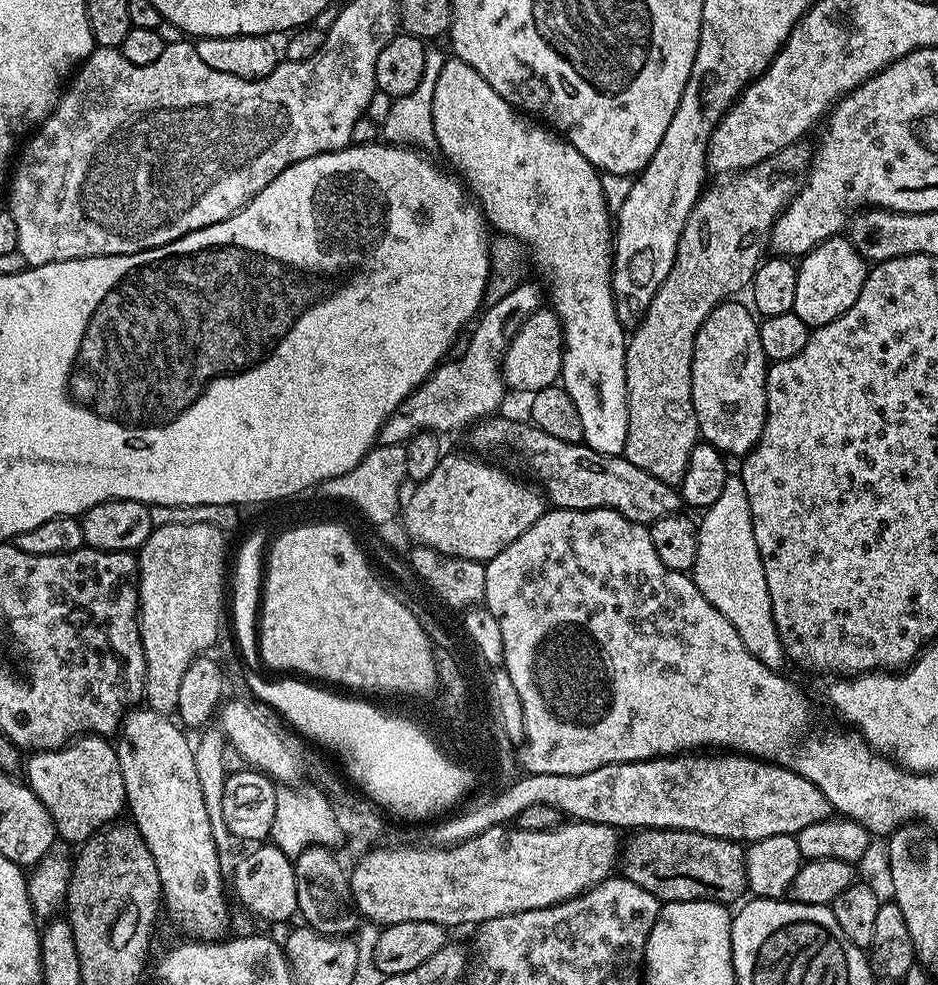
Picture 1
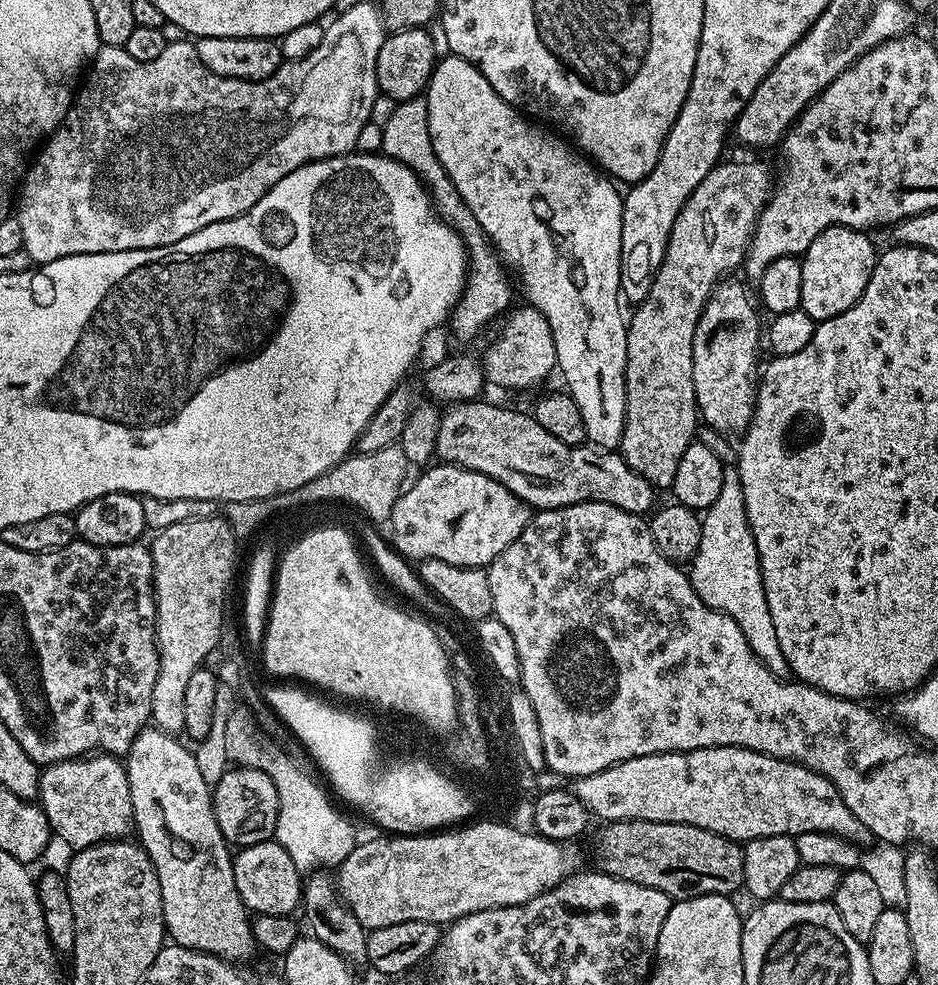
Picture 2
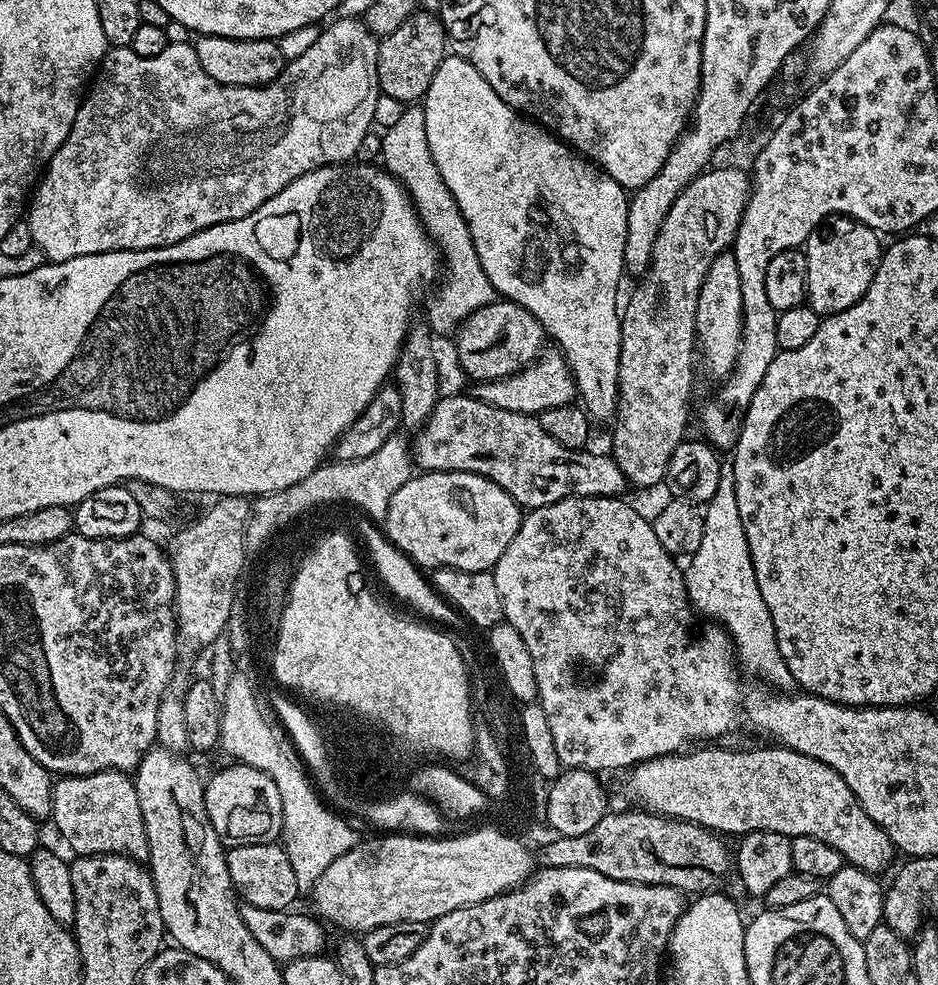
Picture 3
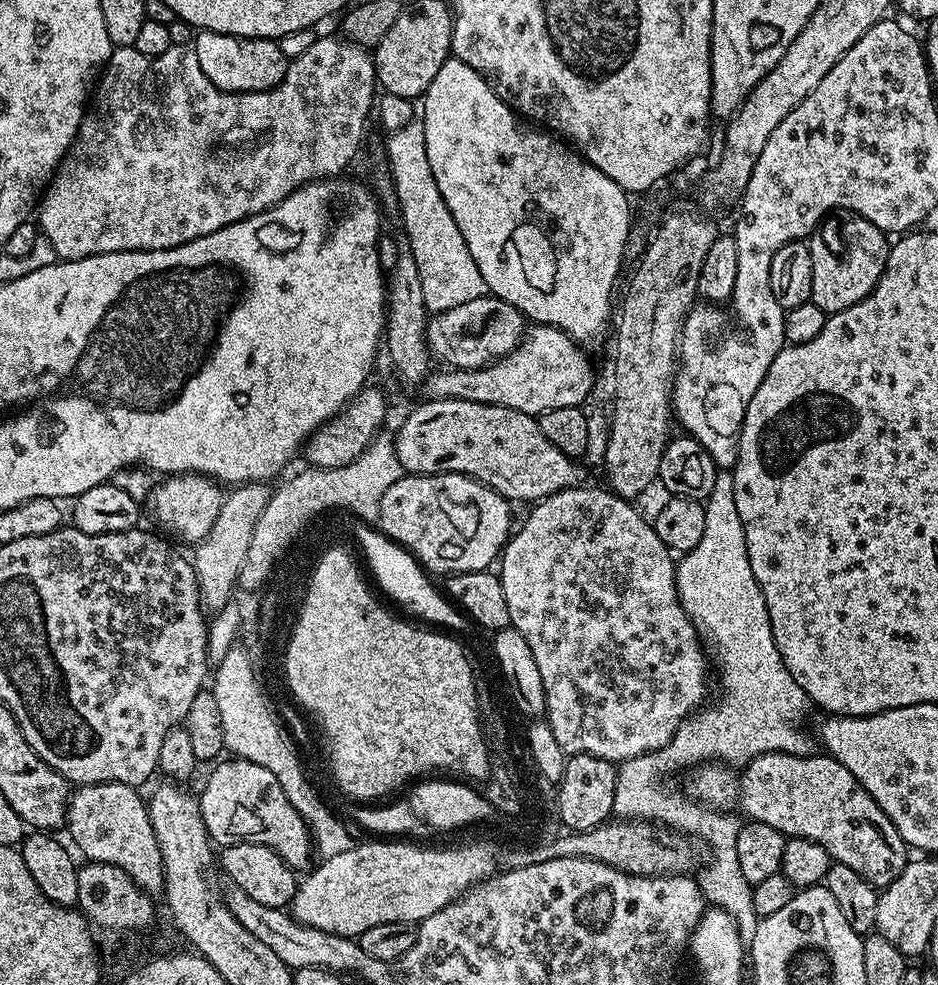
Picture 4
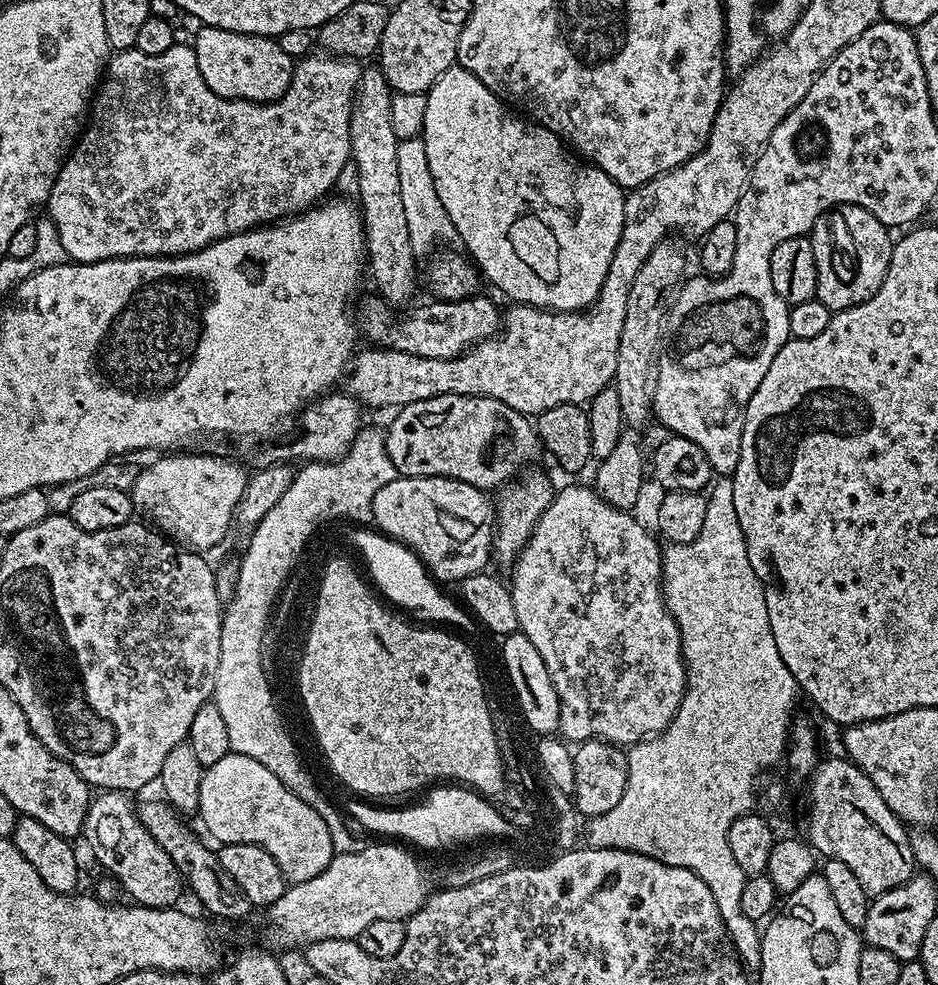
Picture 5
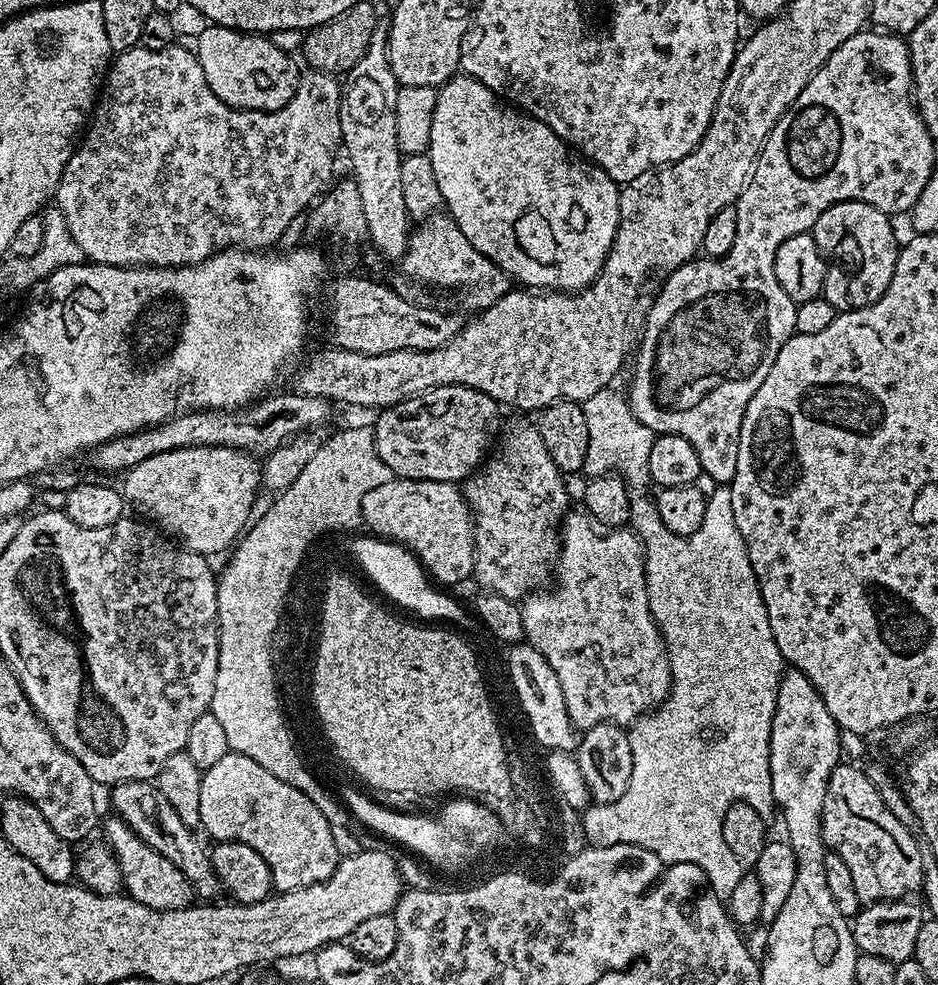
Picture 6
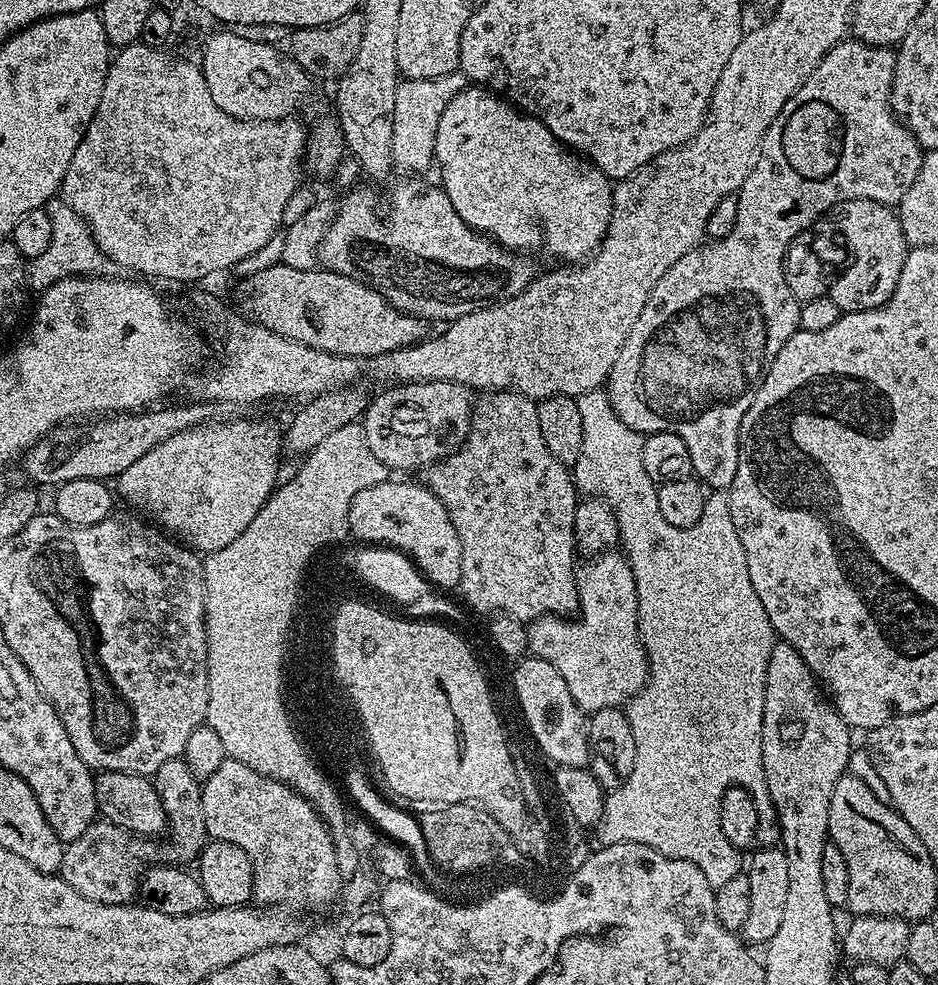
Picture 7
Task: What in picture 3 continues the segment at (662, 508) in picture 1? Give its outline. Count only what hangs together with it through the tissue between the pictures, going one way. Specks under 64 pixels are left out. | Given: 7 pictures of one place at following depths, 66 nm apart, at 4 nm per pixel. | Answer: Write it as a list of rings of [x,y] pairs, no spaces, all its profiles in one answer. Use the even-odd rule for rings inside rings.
[[[475,395],[448,396],[436,401],[430,418],[415,433],[410,451],[415,463],[425,472],[473,472],[485,476],[490,482],[502,486],[521,509],[531,510],[550,506],[562,498],[571,496],[615,496],[625,495],[624,488],[629,487],[628,479],[618,470],[618,462],[611,455],[589,450],[577,450],[554,442],[546,430],[542,430],[539,419],[527,412],[502,410],[477,400]]]

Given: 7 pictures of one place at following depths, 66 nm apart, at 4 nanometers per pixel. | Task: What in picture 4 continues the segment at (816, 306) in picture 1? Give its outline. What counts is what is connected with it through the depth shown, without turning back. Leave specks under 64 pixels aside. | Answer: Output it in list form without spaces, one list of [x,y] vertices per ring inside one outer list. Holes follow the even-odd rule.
[[[845,211],[841,216],[844,217],[837,228],[829,222],[821,223],[812,229],[807,241],[814,262],[811,303],[829,314],[846,310],[872,293],[886,266],[890,247],[889,237],[884,231],[857,212]]]

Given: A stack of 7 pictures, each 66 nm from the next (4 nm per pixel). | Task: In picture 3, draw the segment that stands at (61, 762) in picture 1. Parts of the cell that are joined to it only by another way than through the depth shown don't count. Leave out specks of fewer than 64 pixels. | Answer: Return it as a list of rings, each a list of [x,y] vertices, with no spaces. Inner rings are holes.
[[[95,772],[89,776],[65,776],[57,779],[52,786],[51,823],[56,823],[60,836],[73,848],[76,856],[94,854],[122,854],[131,860],[141,862],[148,859],[148,839],[146,822],[142,822],[142,806],[138,802],[138,790],[135,779],[127,772]]]

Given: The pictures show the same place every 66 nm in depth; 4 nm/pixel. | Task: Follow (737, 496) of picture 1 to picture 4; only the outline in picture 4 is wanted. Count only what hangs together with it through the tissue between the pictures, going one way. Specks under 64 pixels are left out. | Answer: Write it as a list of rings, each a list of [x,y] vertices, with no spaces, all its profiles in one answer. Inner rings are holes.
[[[724,470],[717,475],[714,498],[707,501],[704,513],[706,530],[702,534],[702,542],[698,542],[694,550],[683,553],[676,564],[676,593],[680,596],[682,610],[686,610],[690,622],[696,628],[696,633],[710,649],[711,659],[712,656],[716,659],[716,672],[720,675],[720,697],[712,705],[709,703],[685,718],[678,726],[674,738],[666,742],[666,746],[636,756],[632,760],[623,761],[619,765],[612,811],[617,817],[655,822],[657,825],[695,838],[701,845],[704,843],[712,851],[712,857],[704,868],[704,877],[699,877],[698,880],[701,890],[704,891],[704,899],[711,907],[721,908],[723,912],[730,914],[730,918],[736,923],[741,943],[748,946],[754,938],[758,917],[752,902],[754,885],[746,882],[742,874],[742,866],[738,863],[738,830],[741,821],[735,820],[727,811],[697,804],[683,791],[672,792],[672,784],[668,779],[683,768],[692,770],[705,762],[743,766],[754,758],[771,752],[785,752],[791,756],[801,755],[800,711],[806,706],[809,707],[810,701],[802,686],[794,682],[790,670],[786,670],[786,662],[782,662],[782,654],[778,654],[778,646],[774,642],[774,630],[770,626],[770,614],[766,610],[766,598],[754,578],[754,570],[750,570],[746,534],[742,526],[742,518],[738,518],[738,506],[734,506],[731,471]]]

